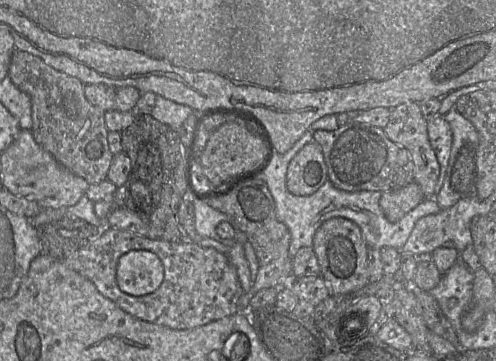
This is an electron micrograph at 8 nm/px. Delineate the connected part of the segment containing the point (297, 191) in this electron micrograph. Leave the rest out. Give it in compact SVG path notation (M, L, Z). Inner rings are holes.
M312 141L290 161L286 174L287 189L296 196L309 196L327 180L328 168L322 148Z

